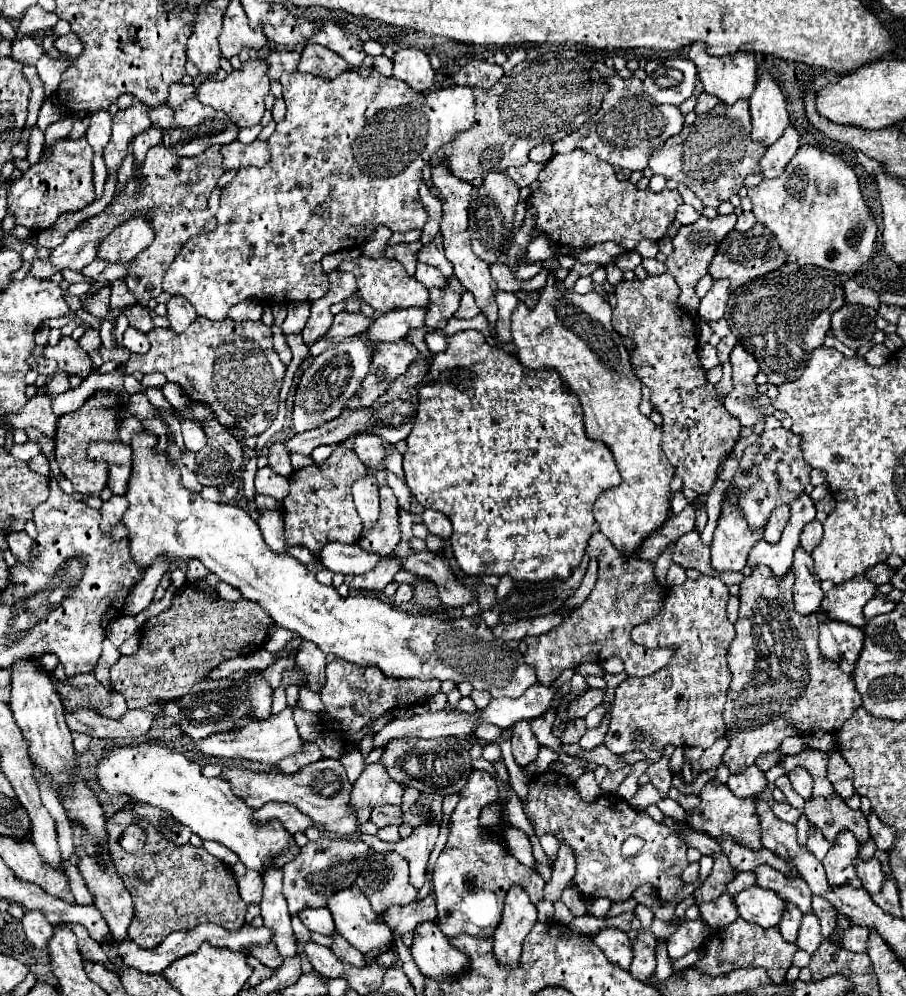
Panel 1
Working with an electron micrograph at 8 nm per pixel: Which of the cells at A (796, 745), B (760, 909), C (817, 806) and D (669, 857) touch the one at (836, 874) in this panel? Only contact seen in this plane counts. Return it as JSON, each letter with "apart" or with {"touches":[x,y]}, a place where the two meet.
{"A":"apart","B":"apart","C":{"touches":[850,832]},"D":"apart"}

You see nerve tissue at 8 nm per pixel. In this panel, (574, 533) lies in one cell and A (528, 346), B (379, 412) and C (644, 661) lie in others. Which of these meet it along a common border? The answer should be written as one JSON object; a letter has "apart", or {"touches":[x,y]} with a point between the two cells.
{"A":{"touches":[583,423]},"B":{"touches":[418,399]},"C":{"touches":[588,541]}}

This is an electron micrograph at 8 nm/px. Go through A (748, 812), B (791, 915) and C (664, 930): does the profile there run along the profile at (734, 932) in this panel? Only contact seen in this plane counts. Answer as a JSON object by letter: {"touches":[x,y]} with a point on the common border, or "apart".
{"A":"apart","B":{"touches":[782,936]},"C":"apart"}

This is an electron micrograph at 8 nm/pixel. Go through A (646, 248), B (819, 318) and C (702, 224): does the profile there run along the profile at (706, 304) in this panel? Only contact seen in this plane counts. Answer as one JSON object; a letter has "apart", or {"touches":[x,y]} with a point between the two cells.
{"A":"apart","B":{"touches":[726,303]},"C":{"touches":[698,305]}}

